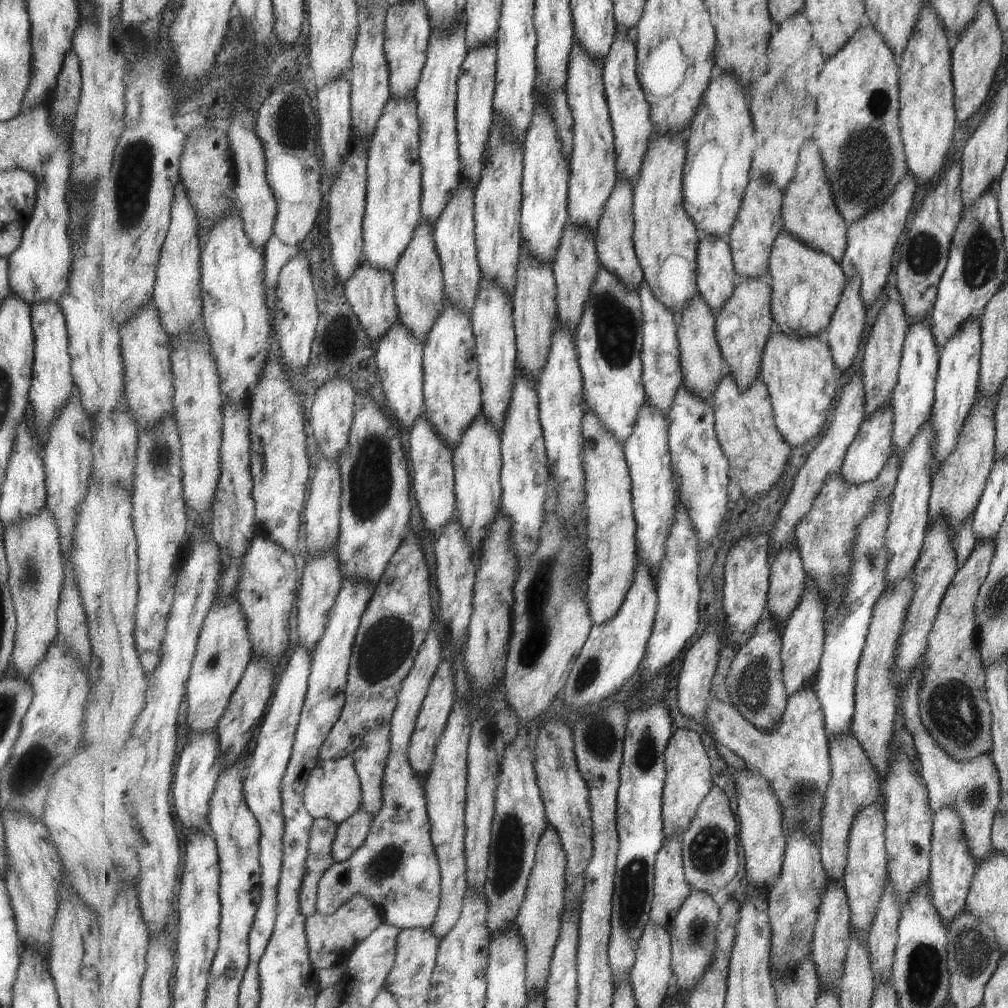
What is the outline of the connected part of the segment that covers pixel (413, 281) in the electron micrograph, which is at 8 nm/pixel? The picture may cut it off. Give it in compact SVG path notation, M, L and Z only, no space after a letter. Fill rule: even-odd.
M419 222L414 240L411 240L399 260L398 268L395 268L394 278L399 321L407 324L407 328L411 328L411 332L425 343L446 304L446 281L438 245L435 244L435 226L429 222Z

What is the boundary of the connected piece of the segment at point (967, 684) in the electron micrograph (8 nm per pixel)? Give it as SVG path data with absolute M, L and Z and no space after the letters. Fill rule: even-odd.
M994 538L977 540L974 550L959 566L938 608L938 617L930 629L922 657L926 679L919 695L919 716L931 737L955 760L971 760L991 749L990 712L985 701L984 668L977 648L977 630L973 620L975 600L989 572Z

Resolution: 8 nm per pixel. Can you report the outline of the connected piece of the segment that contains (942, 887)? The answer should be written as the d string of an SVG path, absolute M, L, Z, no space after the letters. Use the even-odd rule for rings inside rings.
M955 808L934 810L933 834L930 840L930 894L939 916L942 920L947 920L947 924L955 919L959 910L964 909L965 896L969 891L974 866L975 860L967 850L963 838L963 824L959 822Z

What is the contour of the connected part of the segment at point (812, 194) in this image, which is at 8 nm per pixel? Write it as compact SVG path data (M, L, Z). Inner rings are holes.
M811 138L803 144L795 179L791 180L784 192L782 219L787 232L799 236L799 240L803 240L806 245L832 256L840 265L842 264L849 242L849 224L838 211L821 149L817 141Z

